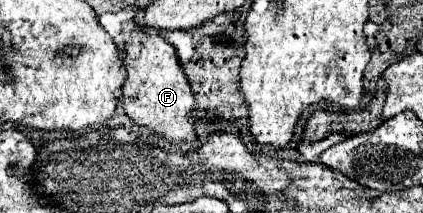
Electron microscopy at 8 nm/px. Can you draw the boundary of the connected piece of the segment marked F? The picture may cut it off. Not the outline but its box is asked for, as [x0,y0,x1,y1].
[122,23,194,143]

